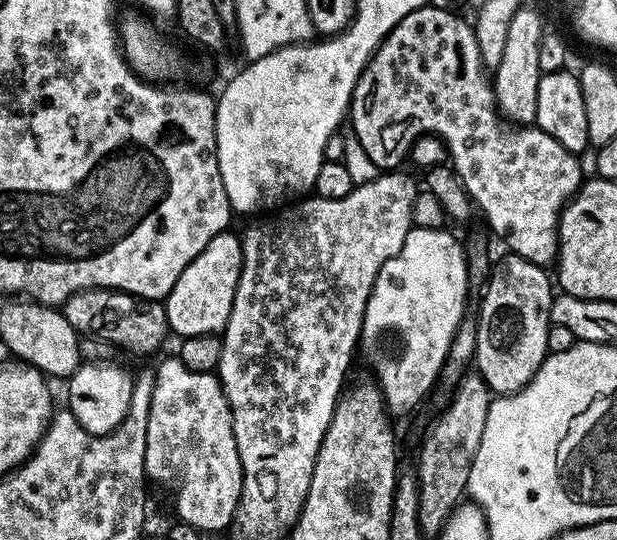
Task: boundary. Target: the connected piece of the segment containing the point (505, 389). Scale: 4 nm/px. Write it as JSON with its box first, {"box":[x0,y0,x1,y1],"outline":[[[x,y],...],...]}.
{"box":[473,252,553,396],"outline":[[[507,252],[504,258],[494,263],[491,267],[490,275],[485,283],[485,289],[482,291],[483,303],[477,309],[477,348],[473,359],[474,369],[482,378],[487,389],[492,395],[502,396],[504,394],[515,394],[541,368],[541,364],[546,360],[549,353],[547,349],[546,337],[551,330],[551,304],[553,293],[553,278],[551,278],[544,267],[533,264],[521,256]]]}

